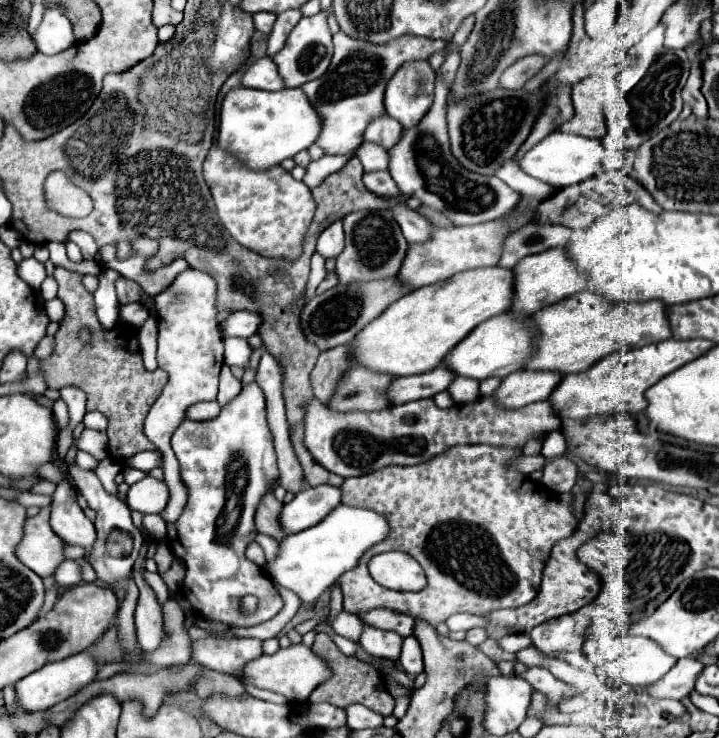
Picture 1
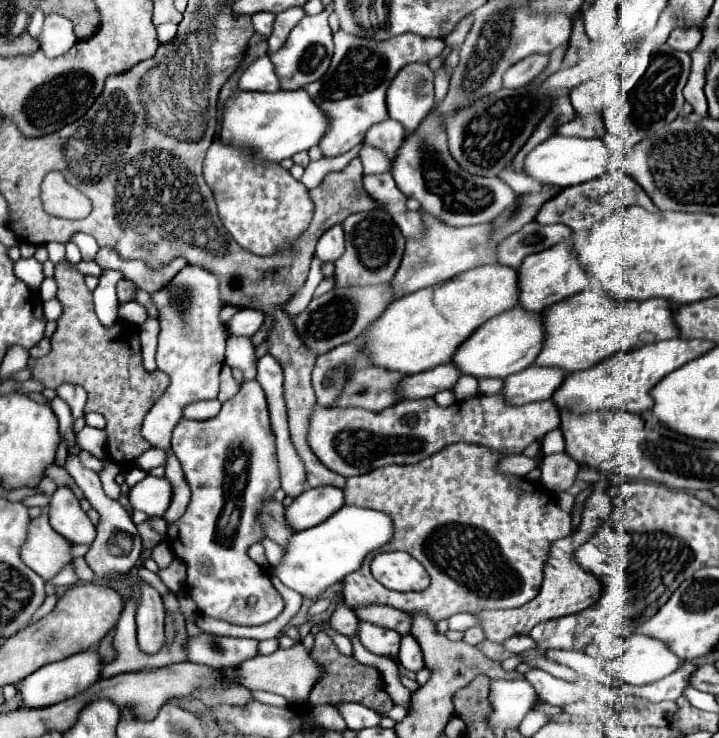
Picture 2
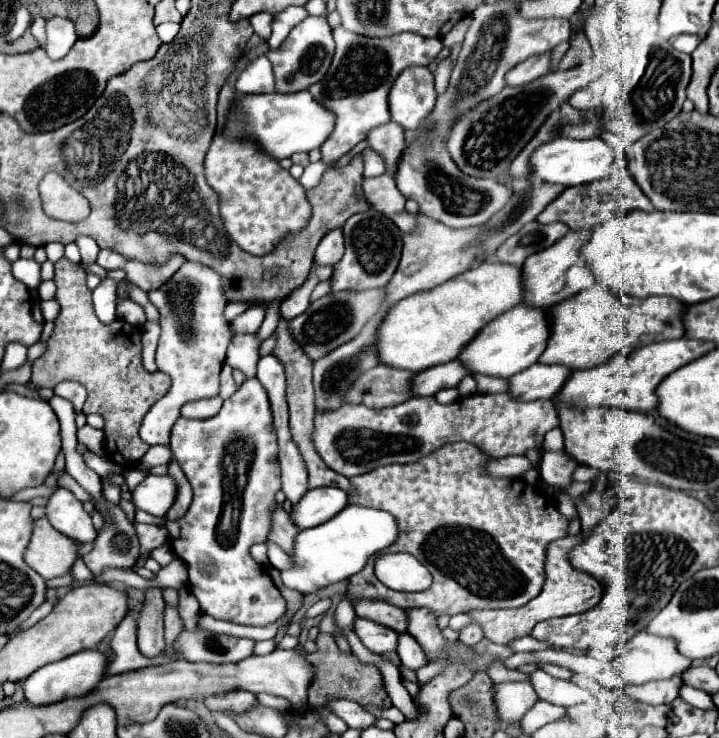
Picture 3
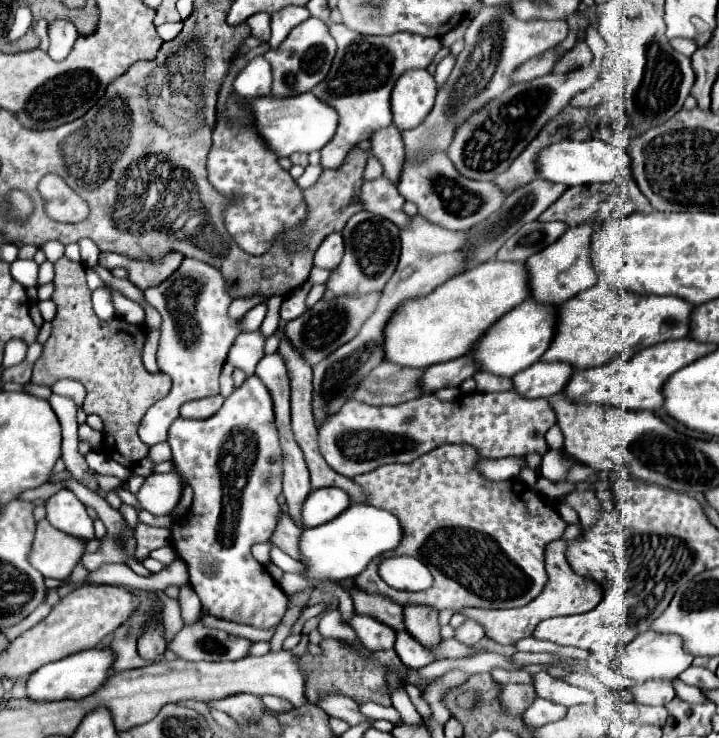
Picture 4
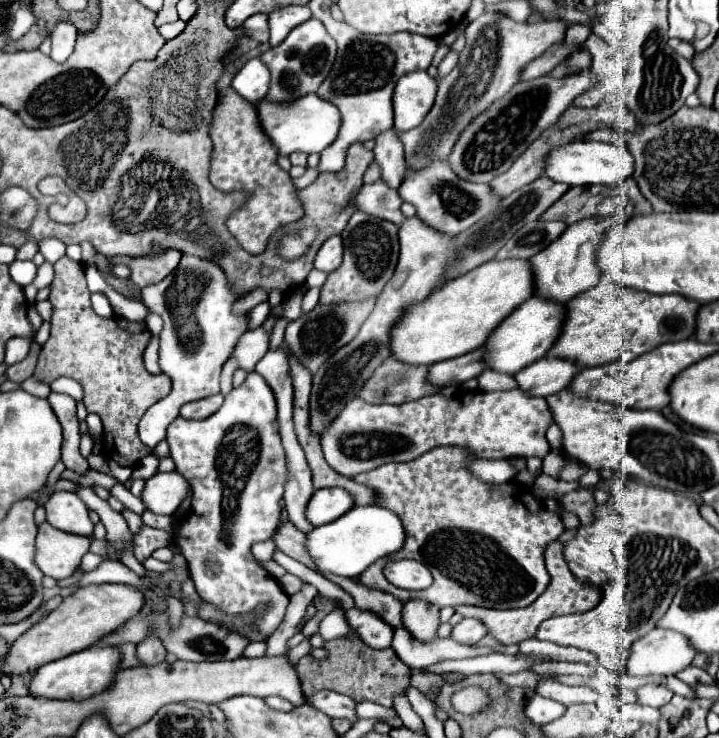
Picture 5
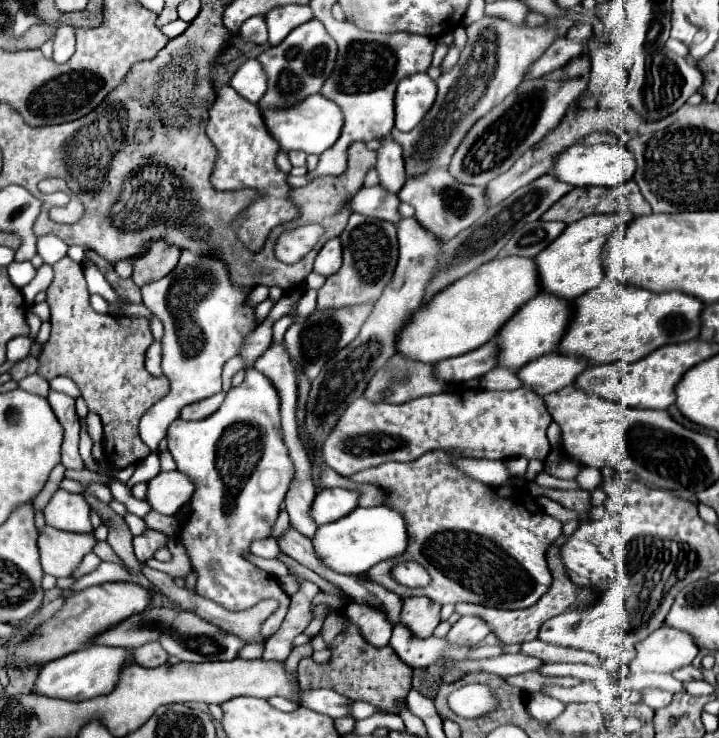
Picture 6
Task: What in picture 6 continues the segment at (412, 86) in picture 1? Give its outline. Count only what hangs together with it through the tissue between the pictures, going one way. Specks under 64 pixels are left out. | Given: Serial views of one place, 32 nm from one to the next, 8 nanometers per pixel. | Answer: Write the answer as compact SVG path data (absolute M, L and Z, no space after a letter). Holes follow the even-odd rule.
M412 74L398 84L396 90L396 128L402 132L412 130L436 98L436 82L426 74Z

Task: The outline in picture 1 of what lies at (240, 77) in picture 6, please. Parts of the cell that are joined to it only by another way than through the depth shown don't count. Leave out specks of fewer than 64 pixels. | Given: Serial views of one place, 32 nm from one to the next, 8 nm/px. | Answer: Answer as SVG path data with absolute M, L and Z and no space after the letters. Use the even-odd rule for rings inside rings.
M264 56L244 72L242 86L254 90L280 90L284 88L284 82L276 72L276 64L268 56Z

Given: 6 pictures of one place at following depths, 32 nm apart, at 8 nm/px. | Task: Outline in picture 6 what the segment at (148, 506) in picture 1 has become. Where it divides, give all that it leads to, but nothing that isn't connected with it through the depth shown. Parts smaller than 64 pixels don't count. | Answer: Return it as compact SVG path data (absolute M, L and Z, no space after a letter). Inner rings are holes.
M174 470L160 472L148 482L148 504L160 514L174 516L184 504L190 502L196 486L190 476Z

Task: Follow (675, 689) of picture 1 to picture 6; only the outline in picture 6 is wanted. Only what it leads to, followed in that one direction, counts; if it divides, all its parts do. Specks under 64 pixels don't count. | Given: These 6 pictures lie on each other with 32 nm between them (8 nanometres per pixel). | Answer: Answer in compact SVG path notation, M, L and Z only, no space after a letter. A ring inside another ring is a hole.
M646 688L642 690L644 694L644 704L648 704L652 710L658 710L658 708L664 708L672 702L672 694L670 692L664 692L664 690L656 690L656 688Z

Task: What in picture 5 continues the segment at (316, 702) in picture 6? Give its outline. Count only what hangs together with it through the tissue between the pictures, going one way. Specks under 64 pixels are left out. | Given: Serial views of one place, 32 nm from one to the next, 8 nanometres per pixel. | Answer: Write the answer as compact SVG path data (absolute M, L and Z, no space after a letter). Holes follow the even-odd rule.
M320 690L320 692L314 692L312 696L306 696L306 704L328 714L330 718L348 718L352 722L358 720L354 714L356 702L348 696L332 692L332 690Z

